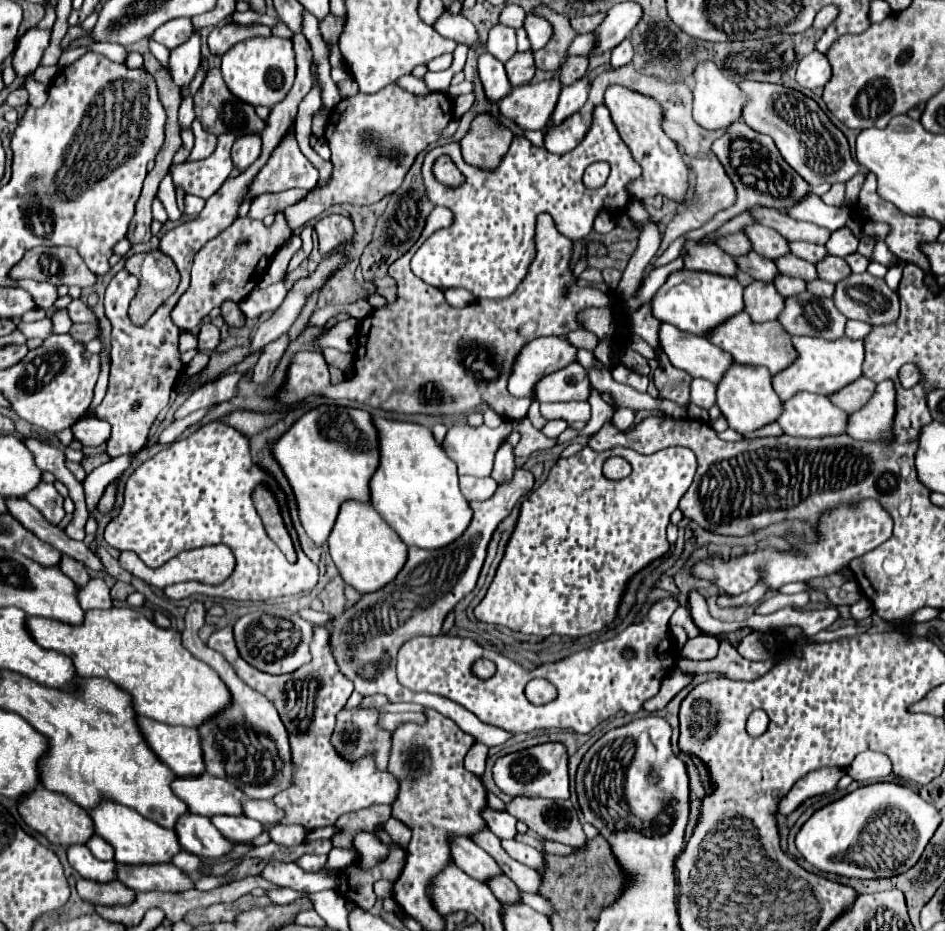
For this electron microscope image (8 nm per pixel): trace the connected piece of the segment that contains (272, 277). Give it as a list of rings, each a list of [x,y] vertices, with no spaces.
[[[293,235],[293,237],[289,239],[289,245],[281,247],[281,249],[275,253],[273,261],[269,263],[269,267],[267,267],[265,275],[263,275],[261,283],[259,283],[259,287],[263,289],[263,287],[269,287],[269,285],[277,283],[279,279],[283,279],[283,277],[285,277],[285,269],[287,269],[287,265],[289,265],[289,261],[291,261],[291,257],[293,257],[301,247],[303,247],[301,237],[299,235]]]

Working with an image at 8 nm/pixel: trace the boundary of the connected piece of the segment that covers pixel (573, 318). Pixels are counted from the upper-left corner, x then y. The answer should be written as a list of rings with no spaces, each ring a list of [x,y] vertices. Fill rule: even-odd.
[[[433,209],[427,217],[427,225],[423,229],[420,238],[401,259],[397,259],[389,267],[389,275],[397,281],[397,295],[399,299],[395,303],[389,303],[387,307],[375,309],[371,317],[361,321],[359,333],[357,333],[357,353],[353,361],[355,375],[339,385],[331,385],[328,365],[321,353],[313,351],[299,351],[291,357],[285,381],[281,385],[281,391],[277,393],[277,401],[281,405],[297,405],[299,401],[311,397],[311,395],[325,395],[329,399],[349,399],[367,407],[377,407],[383,411],[395,411],[403,415],[465,415],[467,411],[475,411],[481,405],[489,405],[497,411],[499,417],[505,421],[519,421],[527,417],[529,399],[517,399],[507,391],[507,379],[511,377],[513,365],[517,361],[519,351],[533,339],[543,335],[561,335],[565,337],[571,331],[583,329],[579,321],[579,313],[583,313],[589,307],[597,309],[611,309],[615,317],[625,317],[623,303],[611,293],[601,291],[595,287],[579,287],[577,279],[571,269],[571,255],[573,255],[573,243],[563,237],[551,219],[549,213],[537,215],[537,257],[529,267],[527,277],[523,283],[515,289],[515,293],[503,301],[497,301],[497,311],[465,311],[451,307],[443,291],[437,287],[427,285],[421,279],[411,279],[411,267],[409,261],[417,249],[427,240],[435,229],[449,227],[451,225],[451,213],[447,209]],[[535,321],[535,331],[531,335],[525,335],[525,323]]]

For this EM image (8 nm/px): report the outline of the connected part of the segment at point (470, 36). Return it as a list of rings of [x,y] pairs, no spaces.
[[[445,9],[443,17],[439,17],[439,21],[435,21],[433,27],[439,35],[447,39],[453,39],[457,43],[467,43],[469,47],[477,45],[475,27],[463,13],[451,13],[449,9]]]

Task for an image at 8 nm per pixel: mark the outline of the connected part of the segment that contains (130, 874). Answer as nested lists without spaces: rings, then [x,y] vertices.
[[[173,863],[167,865],[117,865],[119,881],[133,891],[167,891],[183,893],[193,887],[193,881]]]

